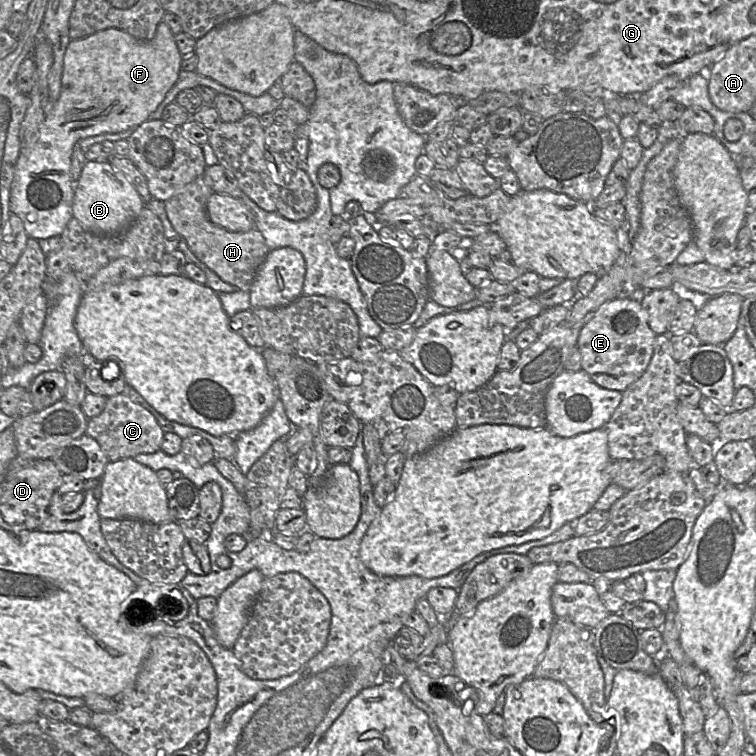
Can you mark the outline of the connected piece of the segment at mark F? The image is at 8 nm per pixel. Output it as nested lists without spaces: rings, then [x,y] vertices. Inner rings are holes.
[[[163,21],[150,41],[136,39],[117,28],[107,28],[69,42],[64,54],[60,95],[45,115],[36,142],[21,148],[10,188],[9,211],[22,220],[29,238],[60,237],[73,217],[75,188],[70,170],[73,149],[78,142],[91,136],[135,130],[147,121],[176,83],[182,59],[174,35]]]

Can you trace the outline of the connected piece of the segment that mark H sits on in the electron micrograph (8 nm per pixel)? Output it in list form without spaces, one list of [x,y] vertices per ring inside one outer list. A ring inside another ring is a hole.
[[[198,177],[164,202],[166,214],[174,229],[202,263],[240,291],[250,291],[257,271],[270,250],[263,235],[256,229],[231,232],[213,224],[206,212],[207,200],[213,193],[203,177]]]

